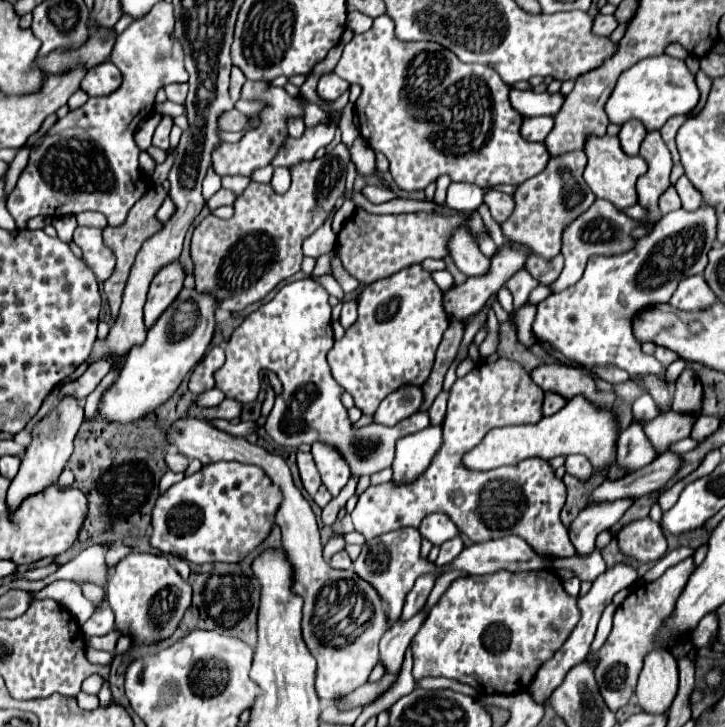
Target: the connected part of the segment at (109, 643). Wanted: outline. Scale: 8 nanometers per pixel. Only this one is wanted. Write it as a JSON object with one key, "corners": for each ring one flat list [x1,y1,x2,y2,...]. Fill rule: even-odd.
{"corners":[[111,630,107,636,93,636,89,640,89,646,95,648,95,650,107,650,107,652,113,652,115,650,115,644,119,640,121,632,119,630]]}

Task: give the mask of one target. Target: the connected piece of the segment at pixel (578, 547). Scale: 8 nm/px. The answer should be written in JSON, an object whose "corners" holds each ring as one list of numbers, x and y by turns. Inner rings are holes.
{"corners":[[615,500,615,504,595,504,595,508,581,510,567,528,571,544,575,546,575,556,589,556,595,550,595,538,611,528,631,504,633,500]]}

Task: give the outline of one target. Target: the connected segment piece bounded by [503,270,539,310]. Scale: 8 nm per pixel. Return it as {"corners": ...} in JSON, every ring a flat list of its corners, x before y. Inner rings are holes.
{"corners":[[517,270,511,278,509,278,509,282,505,282,503,286,505,288,509,288,509,292,513,294,513,305,514,310,517,310,527,302,527,298,529,298,529,292,533,290,533,288,537,288,537,280,527,272,527,270]]}

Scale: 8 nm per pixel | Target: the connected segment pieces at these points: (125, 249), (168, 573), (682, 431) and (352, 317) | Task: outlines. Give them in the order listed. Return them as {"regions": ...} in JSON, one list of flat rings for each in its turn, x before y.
{"regions":[[[153,186,153,188,149,188,149,192,145,192,145,194,137,200,137,204,131,208,131,212,129,212,129,216,127,216,127,220,125,220,123,226,117,226,117,228,107,226,107,228,103,230,103,240,105,240,105,244,113,250,115,258,117,258,117,266,115,266,113,276,103,284,103,290,105,290,105,294,107,294,107,300,109,300,113,318,115,318,115,312,119,312,119,304,121,304,121,298,123,298,123,288,125,288,125,282,127,282,127,276,129,276,129,268,131,268,131,264,135,262,135,256,137,256,141,244,143,244,149,236,153,236,155,232,159,232,159,228,163,226,163,224,155,218,155,212,161,208,161,204,163,204,165,198,167,198,167,190,165,190,163,186]],[[127,554,107,584,109,606,115,612,115,626,131,634,135,644,149,644,167,638,179,626,185,610,191,606,191,586,169,566,163,554]],[[671,410,669,414,661,414,655,420,643,422,643,428,645,428,649,440,655,442,655,448,659,452,665,452,665,448,671,442,683,440,691,434,695,420,697,420,697,414,683,414,683,412]],[[345,300,345,302,343,302,343,310,341,310,339,322,341,322,343,328,349,328,355,320,357,320,357,306,355,306,353,300]]]}

